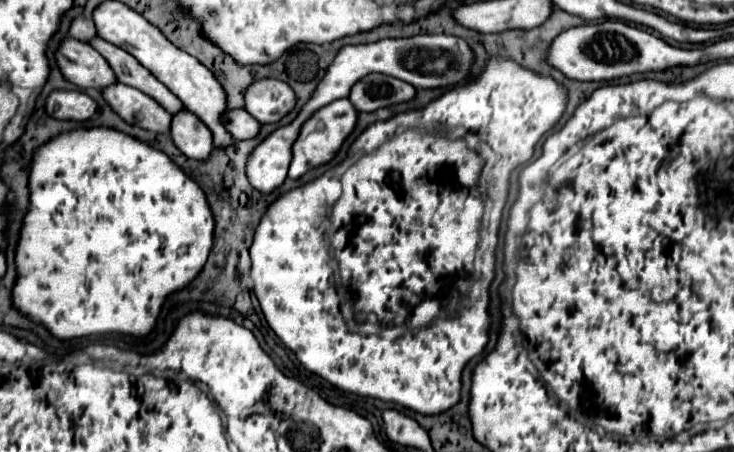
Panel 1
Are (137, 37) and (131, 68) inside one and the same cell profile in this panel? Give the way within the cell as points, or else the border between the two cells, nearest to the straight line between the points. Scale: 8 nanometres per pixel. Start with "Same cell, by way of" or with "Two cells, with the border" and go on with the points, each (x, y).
Two cells, with the border (109, 42), (132, 54), (157, 79)

